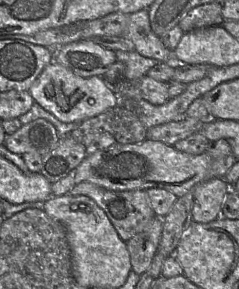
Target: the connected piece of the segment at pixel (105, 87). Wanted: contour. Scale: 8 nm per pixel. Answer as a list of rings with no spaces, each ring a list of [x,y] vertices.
[[[54,60],[45,67],[29,93],[35,102],[65,123],[82,122],[119,104],[119,96],[102,76],[84,78]]]

